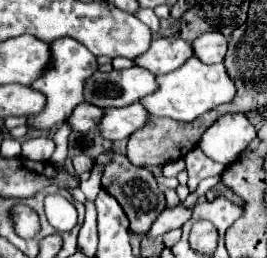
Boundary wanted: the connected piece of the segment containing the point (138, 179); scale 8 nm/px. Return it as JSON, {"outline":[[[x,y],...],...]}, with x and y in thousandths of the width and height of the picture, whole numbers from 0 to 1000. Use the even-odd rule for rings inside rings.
{"outline":[[[419,593],[412,632],[390,647],[390,671],[382,671],[382,733],[404,740],[457,795],[464,826],[487,849],[487,895],[502,895],[502,903],[554,903],[554,888],[569,880],[569,864],[584,857],[584,841],[622,810],[614,748],[599,740],[584,694],[569,678],[569,663],[562,655],[539,655],[539,647],[494,640],[449,593]]]}

